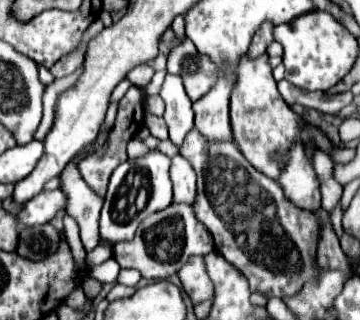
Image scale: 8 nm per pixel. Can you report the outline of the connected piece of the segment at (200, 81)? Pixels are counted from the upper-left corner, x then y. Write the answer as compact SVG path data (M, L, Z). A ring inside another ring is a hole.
M184 39L180 45L176 45L170 51L167 59L167 72L182 77L186 93L192 101L198 101L218 77L218 71L214 71L214 65L210 63L210 59L198 55L190 39Z

